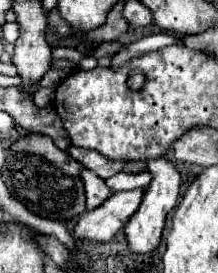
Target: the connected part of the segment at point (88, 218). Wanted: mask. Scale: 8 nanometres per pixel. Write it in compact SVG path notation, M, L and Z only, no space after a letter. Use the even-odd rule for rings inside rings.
M143 187L133 191L113 193L103 205L79 217L79 223L75 225L75 237L101 241L101 243L111 241L113 235L121 231L127 219L139 209L143 193L145 193Z

